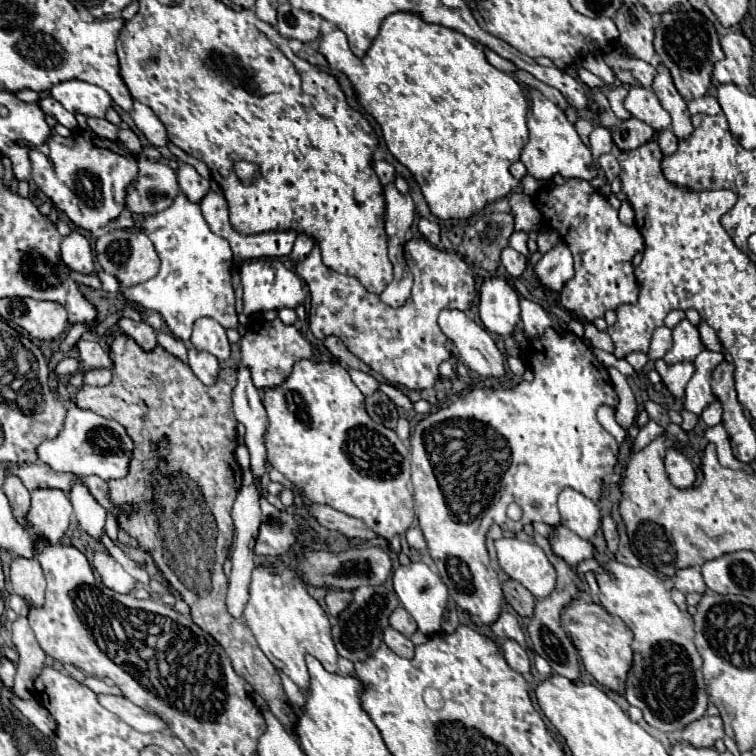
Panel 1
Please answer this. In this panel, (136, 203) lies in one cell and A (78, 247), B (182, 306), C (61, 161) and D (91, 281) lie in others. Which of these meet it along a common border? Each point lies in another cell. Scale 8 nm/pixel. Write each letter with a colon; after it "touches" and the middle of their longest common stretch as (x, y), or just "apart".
A: apart
B: touches (163, 209)
C: touches (131, 183)
D: apart

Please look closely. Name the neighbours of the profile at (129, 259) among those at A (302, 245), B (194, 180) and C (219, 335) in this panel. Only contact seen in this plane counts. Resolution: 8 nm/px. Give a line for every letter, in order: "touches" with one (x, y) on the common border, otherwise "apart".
A: apart
B: apart
C: apart

